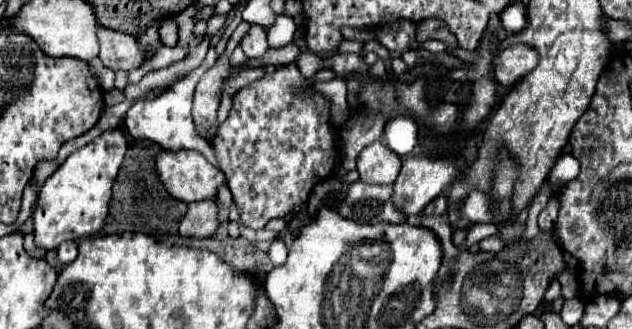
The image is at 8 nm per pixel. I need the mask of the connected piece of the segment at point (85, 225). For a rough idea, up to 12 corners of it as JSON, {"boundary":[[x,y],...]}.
{"boundary":[[103,132],[43,182],[37,246],[103,228],[127,136]]}

